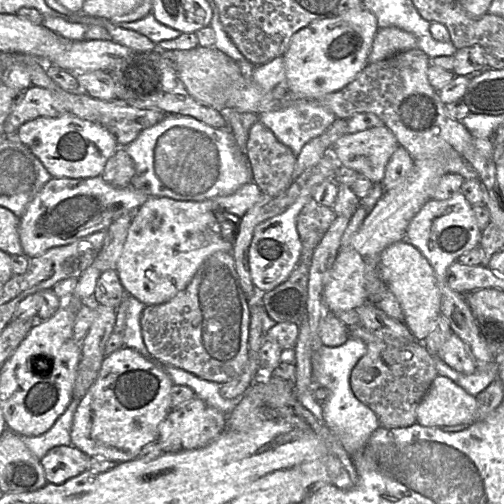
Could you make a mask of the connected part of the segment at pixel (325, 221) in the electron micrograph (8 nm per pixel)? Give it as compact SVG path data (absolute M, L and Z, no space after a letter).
M311 198L297 218L297 230L303 248L298 263L312 263L314 252L337 215L333 208L321 205Z

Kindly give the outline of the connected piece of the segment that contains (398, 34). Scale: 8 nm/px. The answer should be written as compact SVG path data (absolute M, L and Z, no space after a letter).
M394 26L381 28L373 39L367 63L375 63L410 49L417 49L413 33Z

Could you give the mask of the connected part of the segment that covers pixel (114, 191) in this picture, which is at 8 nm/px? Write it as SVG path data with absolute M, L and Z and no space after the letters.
M100 176L85 179L52 177L37 193L19 218L23 255L33 258L50 248L63 246L97 231L105 230L126 212L134 212L149 196L139 190L114 187Z

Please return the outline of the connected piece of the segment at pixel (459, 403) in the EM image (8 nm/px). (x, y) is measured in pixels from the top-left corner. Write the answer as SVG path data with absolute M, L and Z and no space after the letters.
M437 375L416 409L416 423L425 427L477 421L476 398L447 377Z

